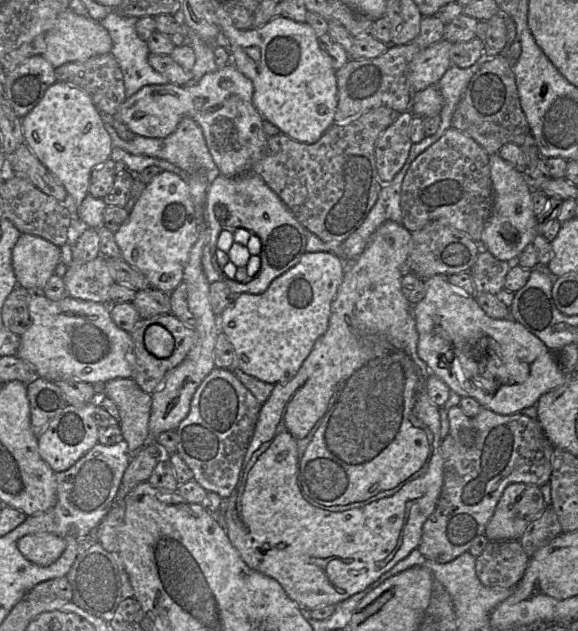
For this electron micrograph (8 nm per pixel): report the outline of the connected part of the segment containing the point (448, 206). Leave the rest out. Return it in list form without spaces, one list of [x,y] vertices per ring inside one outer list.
[[[453,127],[415,158],[402,182],[402,225],[410,232],[433,221],[447,221],[480,242],[493,204],[489,155],[474,139]]]

